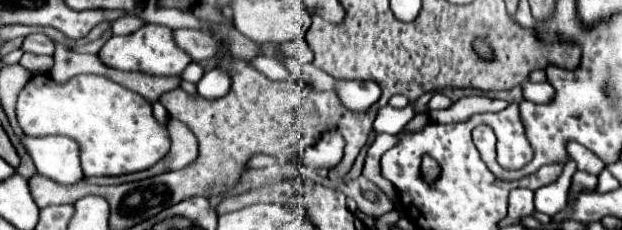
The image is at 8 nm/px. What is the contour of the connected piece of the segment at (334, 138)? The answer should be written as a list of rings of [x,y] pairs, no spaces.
[[[326,132],[310,150],[310,160],[316,166],[334,168],[344,156],[344,140],[338,132]]]

